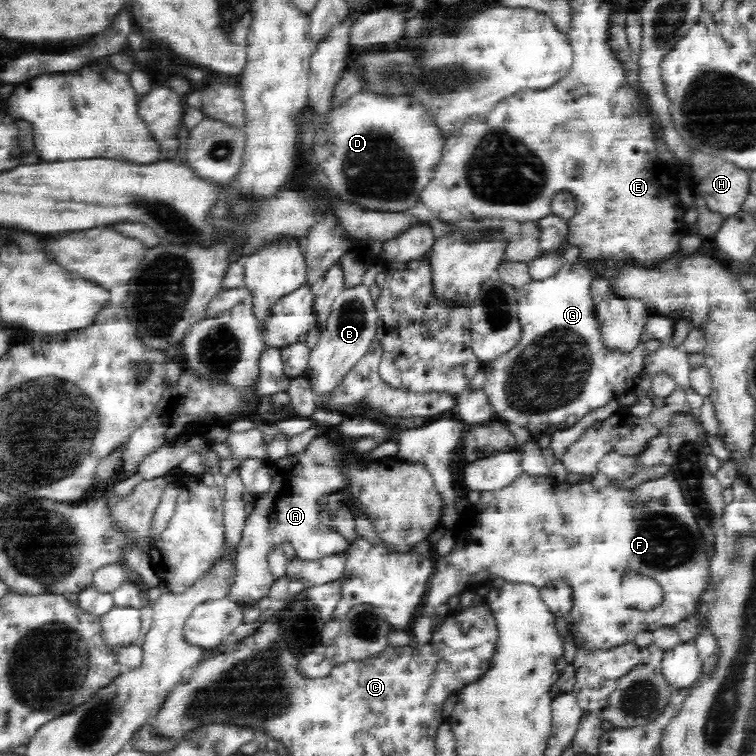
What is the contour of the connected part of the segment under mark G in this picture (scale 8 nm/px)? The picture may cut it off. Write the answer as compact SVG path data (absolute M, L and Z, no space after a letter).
M580 256L573 264L565 262L556 276L540 281L530 280L525 286L522 286L517 290L517 316L521 328L520 341L516 344L516 346L514 346L514 348L508 350L508 352L498 354L496 358L492 358L490 362L483 365L485 369L485 383L482 388L485 390L489 403L494 410L496 419L506 424L514 423L520 427L527 428L527 430L533 434L534 438L538 438L540 435L547 435L548 437L551 437L556 431L566 430L567 428L570 428L570 426L574 426L574 424L580 421L584 416L590 414L590 412L594 412L594 410L598 410L598 408L606 406L610 400L615 400L617 394L622 394L633 390L639 374L643 372L646 356L656 352L656 350L662 348L664 344L650 338L648 345L641 345L634 348L634 350L630 353L606 351L605 347L602 345L598 331L596 331L596 321L594 321L595 311L593 308L593 299L591 298L590 290L592 280L601 274L608 274L608 271L610 270L611 269L608 267L608 262L604 260L586 260Z

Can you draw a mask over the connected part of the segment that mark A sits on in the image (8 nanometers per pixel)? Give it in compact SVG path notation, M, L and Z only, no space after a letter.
M321 433L305 451L287 456L283 464L270 465L274 470L275 483L268 493L258 496L258 502L247 518L227 594L230 601L241 607L254 606L271 593L270 587L275 580L268 570L266 552L274 544L281 545L288 540L296 554L308 560L329 554L343 555L346 539L331 528L325 509L317 505L317 497L340 491L346 486L341 463L350 452L346 444L338 444Z

